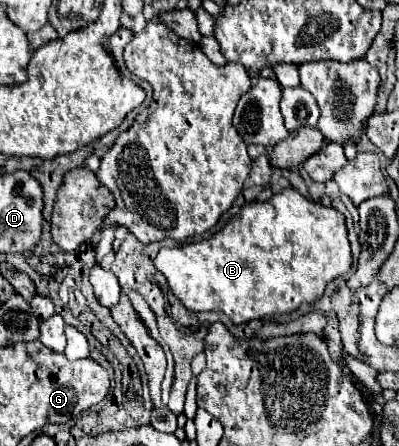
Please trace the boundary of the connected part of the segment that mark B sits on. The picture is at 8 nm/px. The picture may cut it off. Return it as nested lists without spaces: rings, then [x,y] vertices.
[[[294,187],[272,195],[268,201],[246,203],[222,231],[198,243],[188,243],[176,249],[160,249],[154,265],[168,279],[174,295],[190,311],[222,311],[232,323],[248,323],[252,319],[284,315],[296,311],[304,301],[314,303],[322,297],[326,285],[348,273],[352,265],[348,231],[344,215],[334,207],[324,207],[306,199]]]

